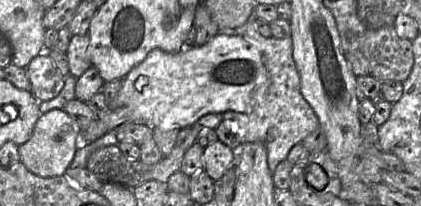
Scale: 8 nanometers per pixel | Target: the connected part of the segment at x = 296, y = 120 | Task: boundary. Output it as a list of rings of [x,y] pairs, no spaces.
[[[256,17],[250,18],[244,25],[219,33],[242,36],[262,54],[269,74],[269,86],[262,100],[258,100],[251,113],[226,111],[222,114],[222,124],[236,135],[241,144],[259,142],[267,152],[268,168],[273,174],[276,167],[286,160],[291,148],[303,141],[319,127],[319,120],[300,89],[300,76],[293,58],[291,37],[277,39],[266,38],[256,29]]]

